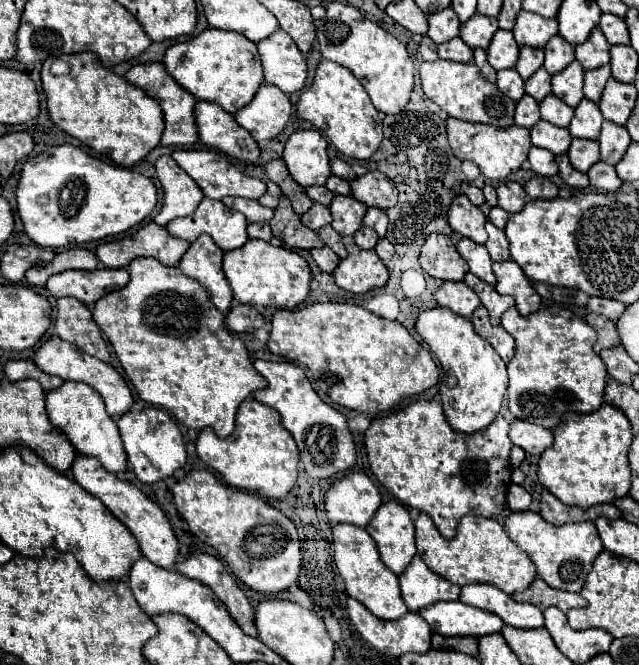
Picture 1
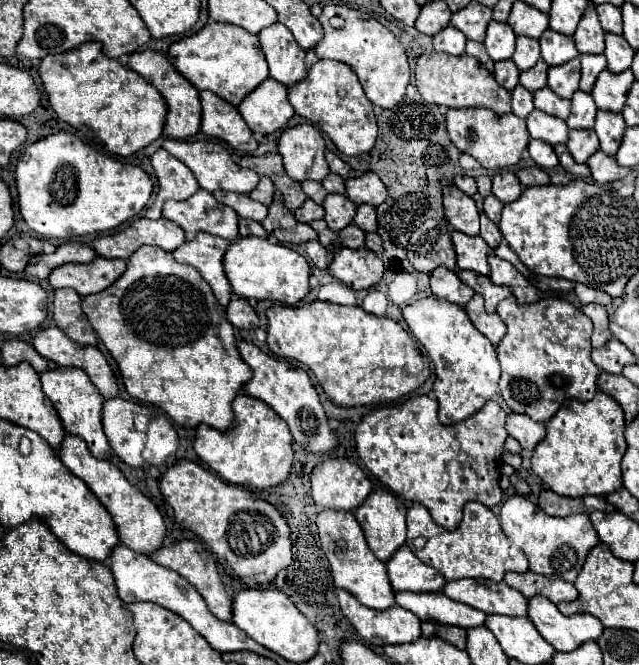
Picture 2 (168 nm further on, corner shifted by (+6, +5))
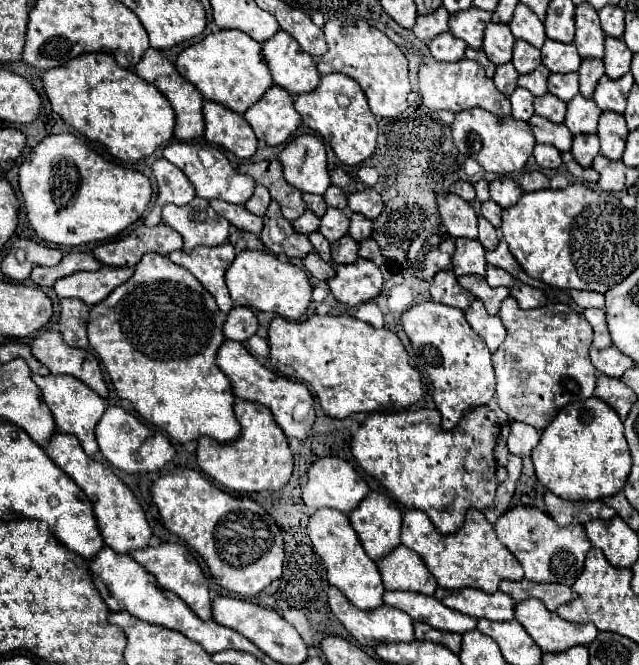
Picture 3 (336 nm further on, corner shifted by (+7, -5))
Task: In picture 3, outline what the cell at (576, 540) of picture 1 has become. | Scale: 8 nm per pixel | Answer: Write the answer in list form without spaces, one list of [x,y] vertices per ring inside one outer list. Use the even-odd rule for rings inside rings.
[[[514,506],[506,510],[494,524],[498,540],[516,556],[524,568],[524,576],[542,584],[566,584],[572,586],[582,574],[584,558],[592,548],[582,524],[558,526],[536,506]]]

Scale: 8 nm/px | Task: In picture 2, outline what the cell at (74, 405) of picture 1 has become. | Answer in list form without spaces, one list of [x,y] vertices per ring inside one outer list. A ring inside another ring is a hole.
[[[75,366],[55,368],[55,370],[41,372],[41,384],[43,384],[43,392],[55,406],[65,432],[83,438],[89,446],[89,452],[95,458],[105,458],[105,452],[109,448],[109,442],[103,436],[103,424],[101,424],[101,406],[105,398],[97,392],[89,376],[81,368],[75,368]]]

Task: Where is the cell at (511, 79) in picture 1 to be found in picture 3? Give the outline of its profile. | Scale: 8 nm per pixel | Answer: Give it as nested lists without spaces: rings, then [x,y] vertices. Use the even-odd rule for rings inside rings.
[[[508,62],[508,64],[500,64],[500,66],[496,68],[494,84],[496,84],[496,88],[498,88],[502,94],[510,96],[510,94],[516,90],[516,80],[518,80],[518,72],[516,72],[516,68],[514,68],[510,62]]]

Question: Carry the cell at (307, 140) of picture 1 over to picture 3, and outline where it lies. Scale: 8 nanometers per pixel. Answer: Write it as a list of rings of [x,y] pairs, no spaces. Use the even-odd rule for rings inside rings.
[[[302,134],[288,142],[280,152],[280,162],[286,182],[300,192],[324,194],[330,186],[324,144],[312,134]]]

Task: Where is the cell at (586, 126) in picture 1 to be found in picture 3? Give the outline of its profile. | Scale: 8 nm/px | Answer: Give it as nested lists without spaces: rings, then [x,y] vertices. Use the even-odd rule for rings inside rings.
[[[578,94],[568,102],[568,112],[566,112],[564,124],[568,126],[568,130],[574,136],[576,134],[596,134],[600,114],[602,114],[602,110],[592,100],[586,100]]]

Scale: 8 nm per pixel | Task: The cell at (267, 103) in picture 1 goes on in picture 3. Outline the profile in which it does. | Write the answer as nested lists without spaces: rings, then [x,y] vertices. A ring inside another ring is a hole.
[[[272,86],[244,114],[244,120],[252,126],[256,138],[266,142],[268,146],[286,142],[302,122],[300,114],[292,106],[292,96],[280,86]]]

